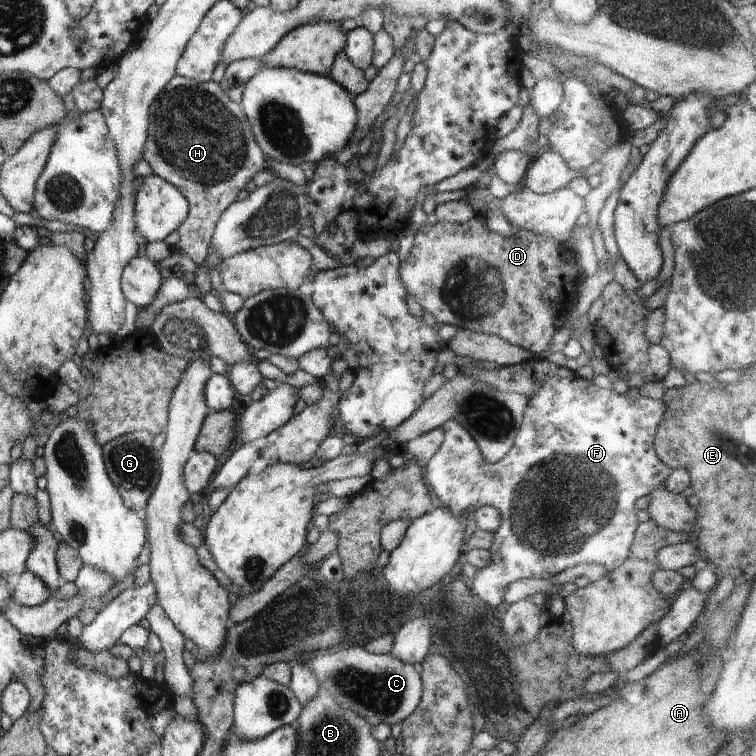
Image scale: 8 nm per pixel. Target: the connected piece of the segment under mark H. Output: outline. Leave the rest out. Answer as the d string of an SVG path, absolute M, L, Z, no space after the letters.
M174 75L152 102L148 113L148 138L143 159L153 168L153 174L173 184L184 195L189 204L186 220L177 228L180 238L176 248L178 254L192 259L202 266L209 255L212 233L223 212L238 201L238 193L258 171L269 169L266 156L254 135L242 106L232 102L220 85L212 79L200 82Z

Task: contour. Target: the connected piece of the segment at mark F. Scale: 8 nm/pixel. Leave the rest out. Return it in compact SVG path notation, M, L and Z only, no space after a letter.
M534 357L520 364L504 365L492 371L479 367L478 365L479 361L473 361L467 358L463 360L459 368L460 371L463 372L463 375L472 382L489 382L503 392L523 394L528 399L528 404L524 409L523 421L515 436L513 447L502 460L494 464L486 462L479 452L478 443L472 438L472 435L468 434L468 431L459 422L452 419L441 426L444 431L444 440L440 448L436 451L436 454L432 456L424 468L423 477L428 486L430 486L430 490L434 491L433 494L438 497L438 500L440 500L447 509L456 513L461 519L466 518L464 514L465 511L472 508L472 506L476 506L476 504L478 504L479 507L484 505L493 506L500 513L501 523L493 534L492 546L489 548L491 552L490 562L480 570L477 570L474 577L468 581L470 589L473 590L476 597L480 598L482 604L488 605L489 608L492 608L495 612L496 607L504 602L503 596L507 586L515 580L520 580L520 578L536 578L536 580L544 578L544 580L548 580L554 577L555 574L562 572L562 570L566 570L568 567L572 568L573 565L578 564L578 562L602 564L606 570L616 571L628 558L629 548L631 547L635 530L640 523L636 515L637 509L634 502L636 502L638 498L646 496L646 494L650 495L653 490L664 488L666 479L672 472L672 469L658 458L653 445L657 426L664 418L664 402L662 400L655 401L642 395L640 395L640 398L629 402L628 398L625 398L623 394L617 393L616 390L599 387L593 381L579 377L576 372L566 367L556 365L556 363L551 363L546 359Z

